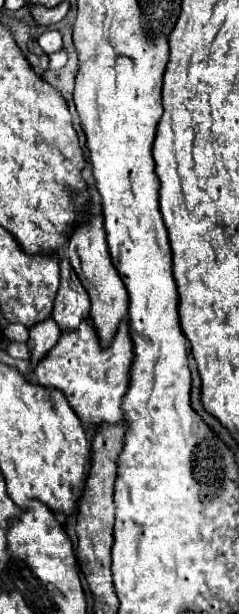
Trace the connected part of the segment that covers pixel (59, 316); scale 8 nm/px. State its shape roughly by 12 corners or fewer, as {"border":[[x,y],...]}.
{"border":[[68,259],[52,319],[74,331],[88,317],[90,299]]}

